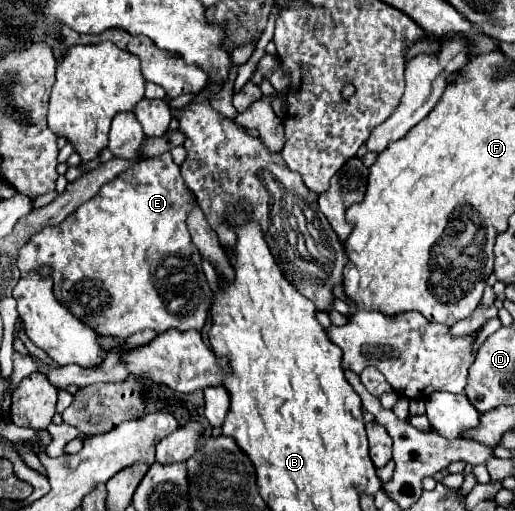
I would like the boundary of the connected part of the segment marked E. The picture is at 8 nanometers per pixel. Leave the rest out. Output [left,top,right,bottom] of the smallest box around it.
[18,152,214,340]

